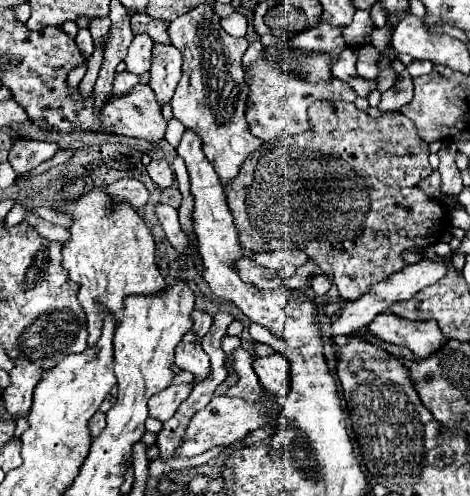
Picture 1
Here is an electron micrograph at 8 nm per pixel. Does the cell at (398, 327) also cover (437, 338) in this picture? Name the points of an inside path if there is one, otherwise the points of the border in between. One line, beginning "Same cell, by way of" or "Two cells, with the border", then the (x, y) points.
Same cell, by way of (436, 338)

